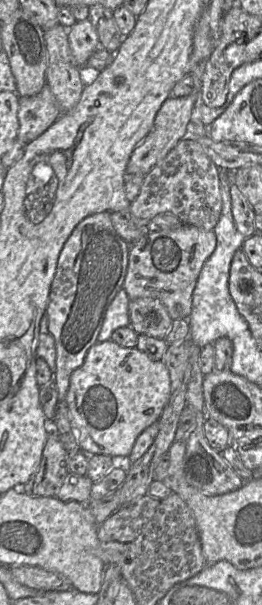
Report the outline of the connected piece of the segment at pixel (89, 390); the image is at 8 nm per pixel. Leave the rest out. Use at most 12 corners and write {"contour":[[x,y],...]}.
{"contour":[[89,348],[65,402],[87,457],[128,457],[160,418],[162,360]]}

